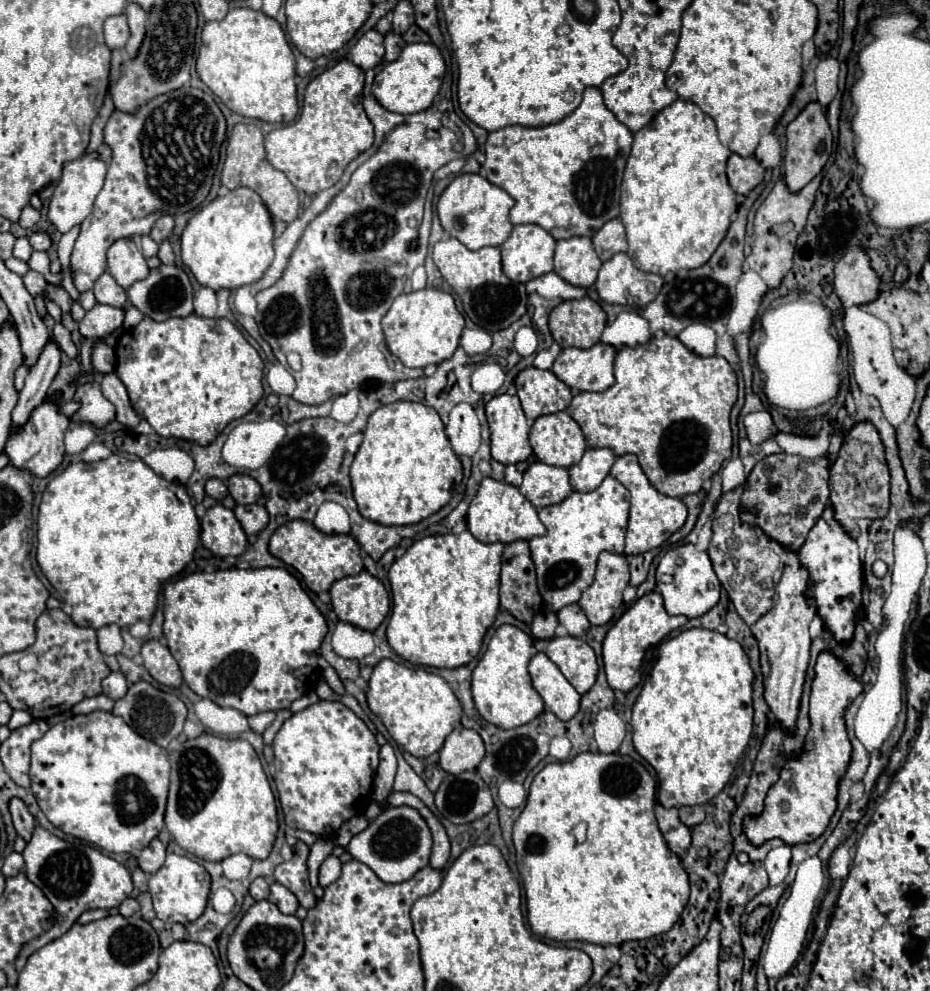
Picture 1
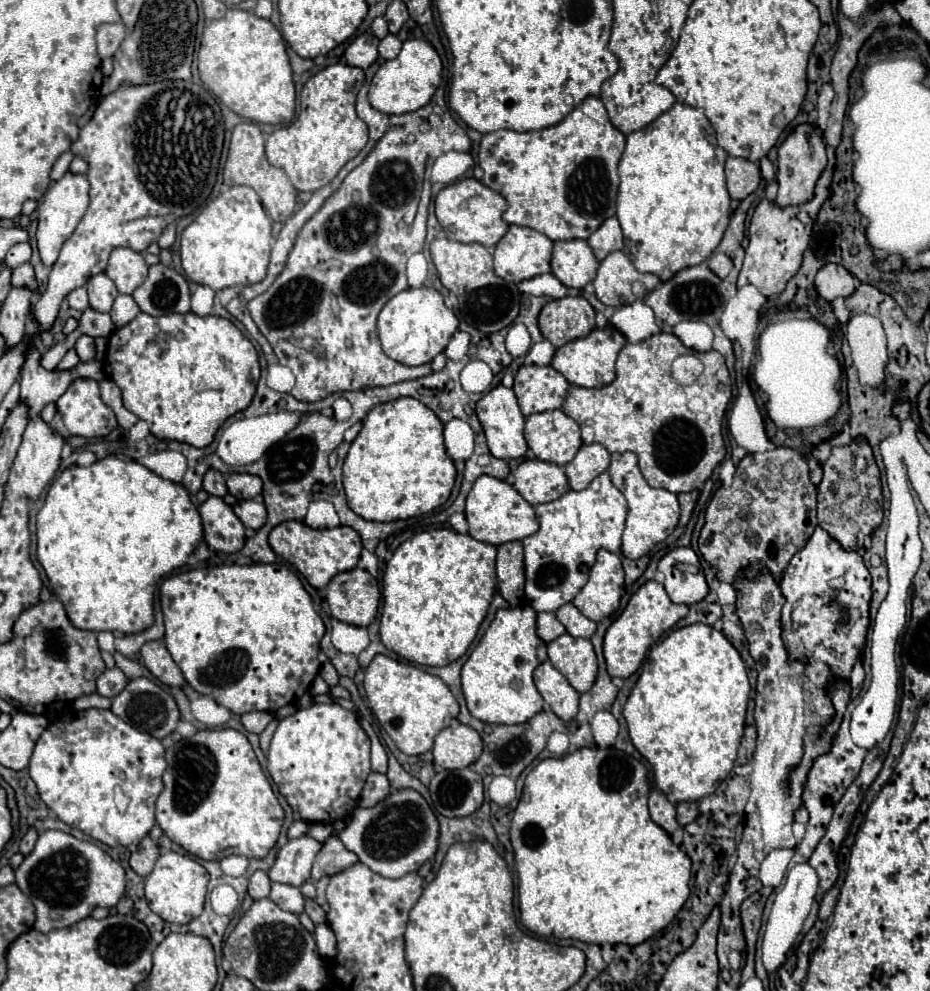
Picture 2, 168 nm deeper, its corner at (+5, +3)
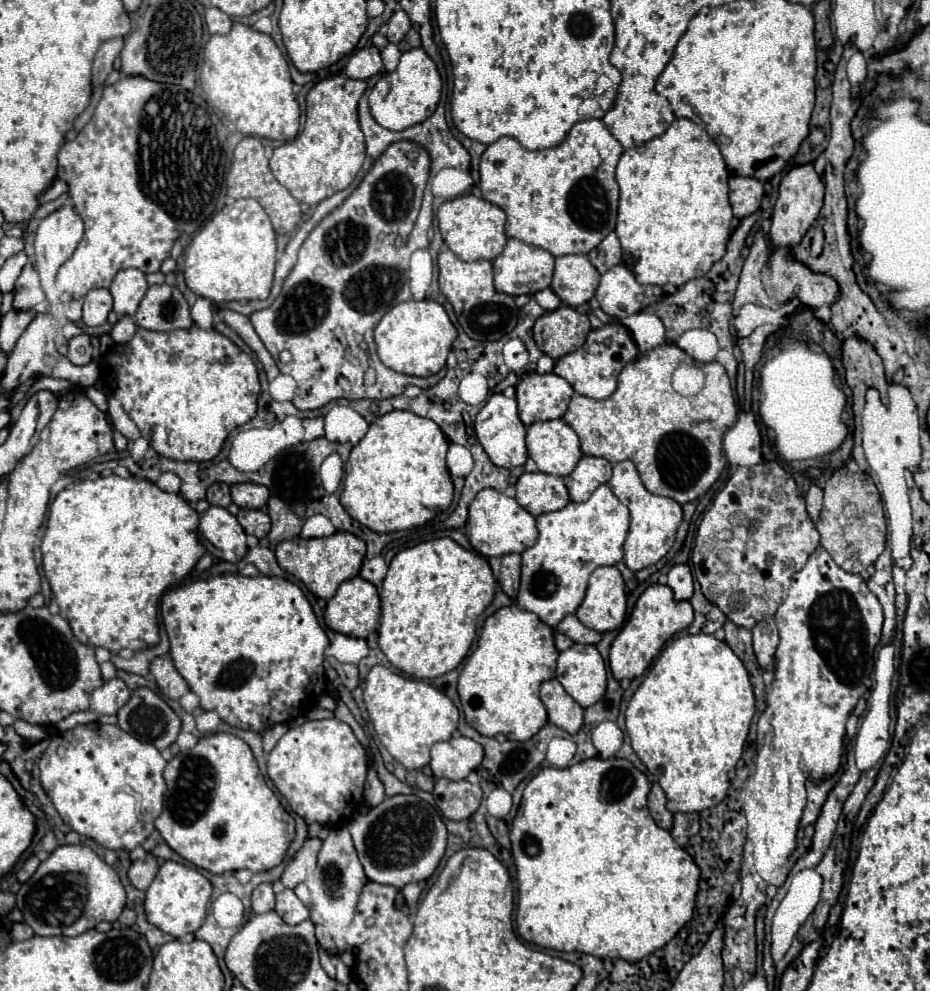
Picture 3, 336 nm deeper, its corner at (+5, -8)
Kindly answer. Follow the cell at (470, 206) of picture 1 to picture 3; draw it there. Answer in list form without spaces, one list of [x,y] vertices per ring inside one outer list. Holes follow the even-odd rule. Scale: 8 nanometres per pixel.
[[[462,195],[458,199],[450,199],[442,203],[436,217],[438,217],[438,227],[445,245],[448,245],[448,249],[454,251],[454,255],[462,261],[496,259],[508,241],[504,233],[504,225],[506,225],[504,211],[494,203],[488,203],[486,199],[478,199],[474,195]]]

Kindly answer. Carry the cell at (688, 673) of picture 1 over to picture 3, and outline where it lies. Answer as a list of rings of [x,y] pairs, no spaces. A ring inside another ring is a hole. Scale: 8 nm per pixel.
[[[699,633],[680,635],[669,641],[652,661],[642,685],[636,689],[626,709],[626,731],[632,749],[648,771],[660,781],[666,793],[666,807],[672,813],[700,813],[716,807],[730,787],[730,771],[742,757],[744,741],[756,713],[756,699],[750,677],[736,653],[714,635]]]

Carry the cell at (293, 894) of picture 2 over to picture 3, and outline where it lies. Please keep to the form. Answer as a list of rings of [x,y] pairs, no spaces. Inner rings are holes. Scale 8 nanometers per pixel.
[[[284,889],[276,895],[276,909],[274,909],[288,925],[298,925],[310,917],[306,905],[294,895],[292,889]]]

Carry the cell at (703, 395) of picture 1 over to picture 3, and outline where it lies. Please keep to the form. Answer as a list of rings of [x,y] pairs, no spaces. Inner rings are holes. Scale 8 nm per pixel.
[[[674,343],[660,345],[622,369],[618,389],[612,397],[596,401],[574,395],[564,415],[564,421],[580,437],[582,456],[604,457],[610,463],[630,459],[650,493],[670,497],[678,503],[688,503],[704,495],[720,477],[726,465],[722,437],[738,415],[724,367],[716,361],[704,363],[702,373],[698,365],[680,365],[688,361],[692,359]]]

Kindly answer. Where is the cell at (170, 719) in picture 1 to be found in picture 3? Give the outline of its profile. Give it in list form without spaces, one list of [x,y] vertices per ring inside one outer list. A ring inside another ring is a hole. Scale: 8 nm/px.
[[[144,687],[132,691],[130,701],[118,711],[118,725],[120,725],[122,731],[130,733],[132,737],[136,737],[140,741],[146,741],[146,743],[152,743],[156,749],[170,747],[180,733],[178,715],[154,691],[144,689]]]

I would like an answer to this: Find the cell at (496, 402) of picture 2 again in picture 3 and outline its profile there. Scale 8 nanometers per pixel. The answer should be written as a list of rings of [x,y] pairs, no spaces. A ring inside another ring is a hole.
[[[502,393],[492,394],[490,399],[486,401],[486,405],[482,407],[482,411],[476,415],[474,434],[494,465],[512,469],[512,467],[520,467],[526,463],[526,459],[528,459],[526,441],[524,441],[526,425],[518,417],[516,399],[508,399]]]

